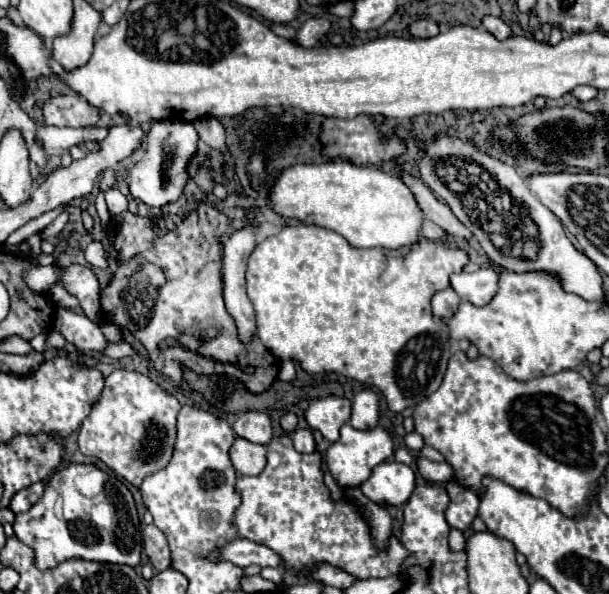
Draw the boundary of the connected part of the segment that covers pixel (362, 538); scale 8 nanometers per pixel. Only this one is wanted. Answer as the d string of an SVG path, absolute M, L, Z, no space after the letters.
M287 434L275 436L267 446L267 466L257 476L239 476L235 482L235 490L241 496L241 504L233 516L233 524L237 528L239 538L253 540L271 548L281 560L283 566L293 572L295 576L311 576L317 564L331 564L335 568L345 570L355 578L385 578L395 576L401 568L403 558L407 556L405 546L391 536L385 550L375 548L371 542L371 532L365 516L361 514L359 506L351 498L333 500L329 488L323 484L323 470L321 470L321 454L299 454L293 448L293 442Z

